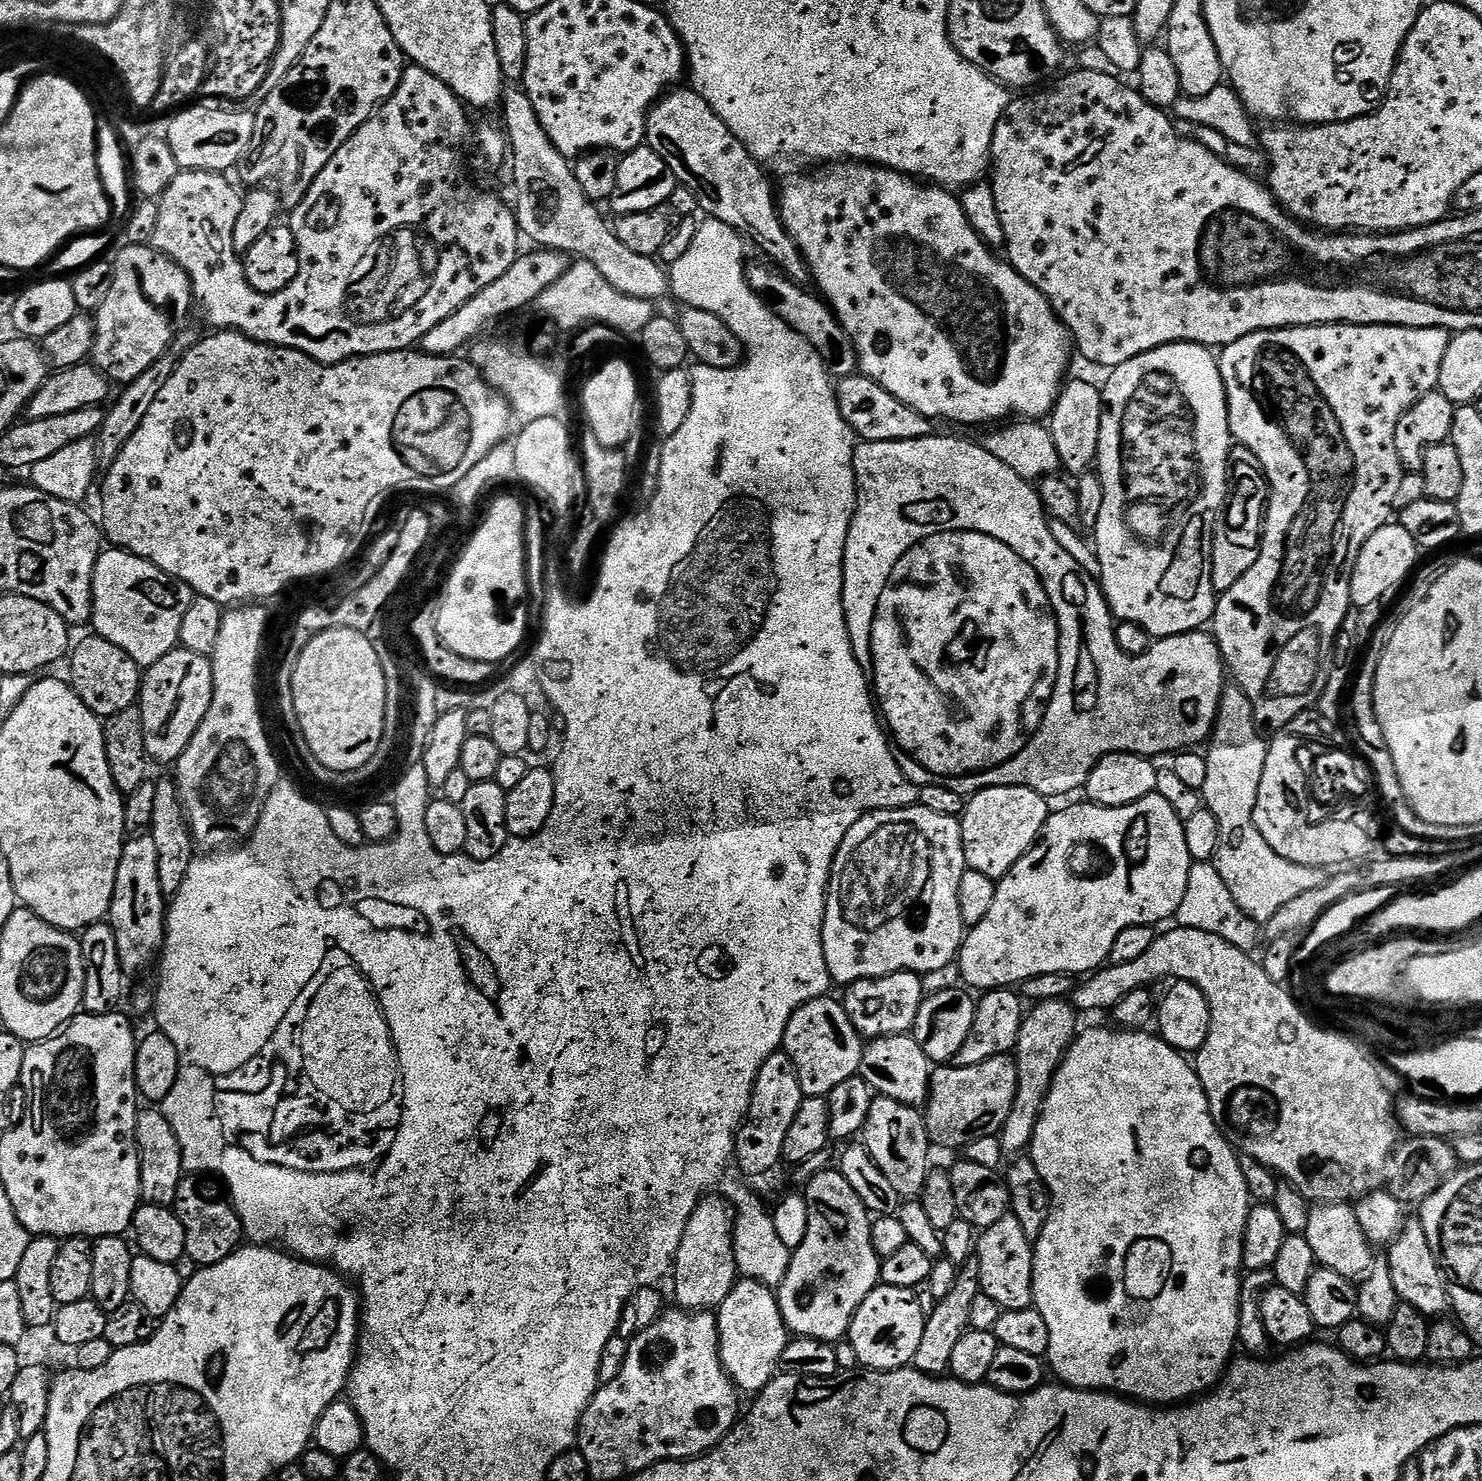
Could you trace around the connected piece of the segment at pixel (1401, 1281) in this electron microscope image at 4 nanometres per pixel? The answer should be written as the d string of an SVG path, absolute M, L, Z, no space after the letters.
M1412 1218L1405 1223L1396 1241L1387 1249L1386 1259L1390 1278L1394 1282L1397 1297L1409 1304L1414 1310L1429 1318L1440 1318L1449 1311L1448 1283L1436 1262L1434 1250L1430 1250L1430 1238L1426 1238L1426 1230L1419 1219Z

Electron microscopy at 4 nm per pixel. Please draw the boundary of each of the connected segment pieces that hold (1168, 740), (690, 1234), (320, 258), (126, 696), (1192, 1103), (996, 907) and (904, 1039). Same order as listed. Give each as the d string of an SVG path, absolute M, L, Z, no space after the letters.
M933 434L923 436L907 444L874 444L871 442L860 442L856 445L854 454L854 474L856 475L856 513L850 526L850 534L846 538L846 550L844 551L844 589L842 590L842 602L844 603L844 617L846 618L846 630L850 634L850 646L854 646L854 654L860 664L868 663L867 641L868 635L873 633L875 626L875 614L877 613L876 600L881 594L883 588L883 579L888 576L892 564L896 564L896 556L912 544L912 540L920 540L920 536L928 536L928 532L936 532L936 528L956 528L969 527L971 530L981 529L983 532L990 531L993 535L1000 536L1000 540L1005 541L1007 545L1012 545L1016 552L1022 554L1025 565L1032 568L1040 576L1040 581L1044 583L1046 594L1050 598L1053 610L1056 611L1056 621L1060 627L1060 669L1056 679L1056 689L1052 695L1052 701L1044 709L1044 720L1040 723L1040 729L1032 735L1032 741L1023 748L1019 754L1006 766L1002 766L1002 786L1026 786L1046 798L1052 796L1068 796L1071 792L1080 792L1085 782L1088 781L1088 775L1094 770L1094 766L1104 756L1111 752L1133 752L1135 756L1146 756L1157 758L1163 752L1169 754L1182 753L1185 750L1195 749L1200 744L1211 737L1216 727L1216 715L1220 712L1220 700L1224 696L1226 687L1226 665L1224 655L1220 652L1220 647L1216 645L1215 636L1204 630L1186 632L1183 636L1166 636L1157 639L1148 651L1131 656L1118 646L1116 641L1116 624L1112 609L1108 607L1108 600L1104 597L1104 590L1100 587L1097 577L1086 574L1062 546L1058 546L1058 538L1054 538L1052 526L1049 517L1046 515L1044 504L1040 500L1040 493L1029 481L1024 480L1014 472L1010 467L990 454L984 448L983 443L971 444L968 440L959 440L956 436L939 436Z
M709 1195L696 1207L676 1255L674 1280L676 1276L676 1300L680 1303L677 1305L689 1312L718 1310L730 1298L738 1283L734 1212L728 1209L722 1197L716 1195Z
M405 67L398 90L394 90L392 97L376 109L375 114L344 143L342 150L338 150L338 154L334 154L334 158L326 162L322 174L314 178L302 202L291 211L292 218L289 218L288 225L295 236L298 250L298 278L294 278L294 282L286 286L286 290L276 292L273 296L254 290L254 286L250 286L245 276L243 261L233 242L234 225L238 222L244 205L243 195L219 172L178 172L158 199L158 230L154 230L151 247L157 248L162 254L178 262L182 270L186 270L192 283L195 303L204 311L204 316L213 324L213 329L240 332L263 344L298 350L323 364L341 364L344 360L353 360L355 356L373 356L379 352L403 352L411 349L419 345L421 338L430 330L434 330L438 322L450 318L450 314L454 314L462 305L470 302L474 294L486 290L490 282L498 282L498 278L502 278L502 274L506 274L506 270L514 266L516 257L522 252L522 235L515 211L509 205L507 208L494 193L475 188L464 173L464 156L460 151L468 144L467 114L469 115L465 105L452 93L450 86L434 78L434 74L430 74L425 68Z
M89 634L77 648L75 645L71 649L71 660L71 691L80 695L95 716L109 718L137 707L140 699L142 668L141 665L134 662L134 658L130 658L130 654L126 654L126 650L114 646L114 642L110 642L106 638Z
M1115 1027L1112 1028L1088 1028L1085 1032L1083 1029L1076 1039L1072 1041L1071 1046L1068 1047L1068 1053L1064 1055L1064 1061L1060 1063L1060 1069L1056 1072L1056 1077L1050 1086L1048 1096L1044 1100L1044 1109L1040 1112L1036 1129L1032 1135L1030 1158L1034 1162L1034 1166L1038 1166L1038 1174L1042 1174L1042 1182L1046 1182L1048 1192L1052 1196L1052 1215L1048 1217L1040 1237L1034 1241L1036 1257L1034 1258L1035 1298L1033 1303L1035 1310L1040 1312L1043 1320L1046 1321L1046 1327L1050 1329L1051 1346L1048 1348L1046 1360L1050 1365L1051 1371L1052 1368L1056 1371L1056 1376L1060 1379L1057 1381L1061 1385L1077 1390L1115 1394L1145 1406L1180 1406L1193 1398L1200 1398L1211 1392L1220 1383L1225 1373L1227 1373L1230 1361L1233 1359L1232 1351L1237 1351L1240 1338L1240 1310L1242 1307L1242 1301L1240 1301L1240 1272L1243 1273L1245 1271L1244 1235L1246 1234L1248 1215L1252 1213L1254 1201L1248 1192L1246 1178L1242 1174L1238 1153L1228 1143L1224 1133L1221 1132L1214 1122L1214 1118L1210 1114L1210 1102L1206 1098L1206 1090L1202 1090L1202 1082L1198 1078L1195 1067L1190 1063L1189 1057L1185 1053L1171 1048L1166 1041L1160 1039L1159 1035L1153 1034L1151 1031L1130 1032L1127 1030L1117 1030Z
M1153 794L1130 806L1118 806L1117 808L1103 808L1101 804L1091 802L1083 803L1072 804L1069 808L1062 809L1061 812L1053 811L1049 815L1044 824L1044 831L1035 846L997 883L994 902L990 906L990 914L986 914L986 918L982 918L982 922L978 922L978 926L967 929L964 943L960 946L958 965L961 981L969 989L980 988L981 993L991 992L997 988L1011 989L1013 986L1023 985L1025 980L1038 978L1044 974L1062 974L1073 978L1083 977L1085 974L1097 971L1111 957L1114 938L1118 938L1118 934L1122 934L1122 930L1143 924L1160 926L1163 920L1169 919L1171 921L1175 917L1179 906L1182 905L1187 878L1190 876L1190 870L1194 863L1194 856L1192 856L1194 848L1193 845L1186 842L1185 821L1180 820L1178 814L1174 814L1170 802L1166 802L1166 798Z
M905 1034L868 1040L864 1044L858 1074L871 1086L873 1093L919 1109L921 1106L927 1105L930 1099L933 1071L934 1065L931 1060L926 1058L922 1046L918 1046L918 1042L913 1040L911 1035Z

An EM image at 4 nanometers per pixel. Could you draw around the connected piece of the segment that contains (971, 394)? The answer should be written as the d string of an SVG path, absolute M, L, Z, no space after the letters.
M832 162L816 170L813 176L796 176L786 181L784 189L778 192L778 207L784 229L800 247L819 295L835 312L838 322L854 342L856 355L860 357L859 371L863 375L878 382L887 392L894 394L894 398L906 402L906 406L918 410L918 414L933 422L953 420L956 424L988 424L1011 412L1020 416L1016 418L1044 418L1049 415L1066 383L1068 363L1074 357L1074 341L1051 302L1026 278L1022 278L1011 264L1001 257L1000 261L996 257L999 255L984 243L974 226L970 226L964 207L949 189L931 182L917 182L911 176L867 162Z

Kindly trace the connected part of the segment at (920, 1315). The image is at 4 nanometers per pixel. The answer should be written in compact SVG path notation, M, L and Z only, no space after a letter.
M881 1283L879 1286L876 1287L874 1291L872 1291L868 1295L868 1297L866 1298L866 1302L864 1302L860 1309L856 1312L856 1317L854 1317L854 1319L852 1320L852 1326L848 1331L846 1337L847 1343L854 1350L854 1354L856 1355L857 1365L859 1365L861 1369L871 1370L873 1372L893 1372L894 1370L898 1370L899 1368L909 1367L909 1365L911 1365L916 1359L916 1355L918 1354L918 1348L922 1346L925 1319L926 1313L924 1312L922 1306L919 1305L919 1302L917 1300L917 1293L913 1291L913 1289L895 1288L894 1286L890 1286L889 1284Z

